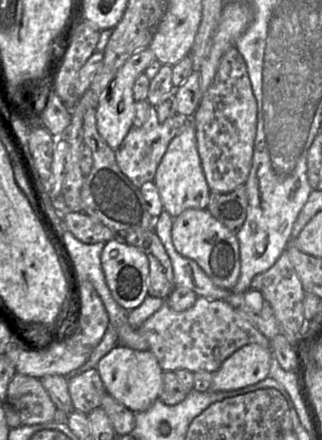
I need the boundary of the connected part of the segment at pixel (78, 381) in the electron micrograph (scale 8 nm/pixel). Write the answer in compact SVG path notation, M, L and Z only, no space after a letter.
M96 367L74 373L67 378L74 410L88 414L93 409L101 407L106 390Z

